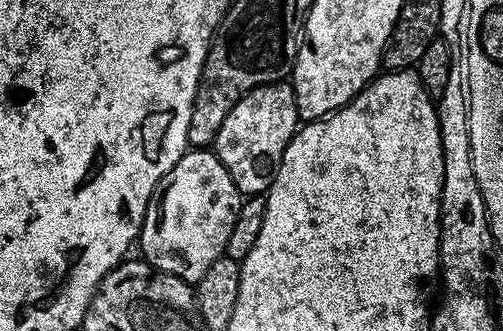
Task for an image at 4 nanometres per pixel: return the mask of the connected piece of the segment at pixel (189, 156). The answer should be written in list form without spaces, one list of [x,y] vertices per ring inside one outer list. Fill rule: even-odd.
[[[193,147],[163,175],[145,208],[139,238],[140,256],[159,271],[196,283],[207,275],[207,267],[225,256],[231,227],[241,210],[243,195],[235,187],[227,167],[216,152]]]

